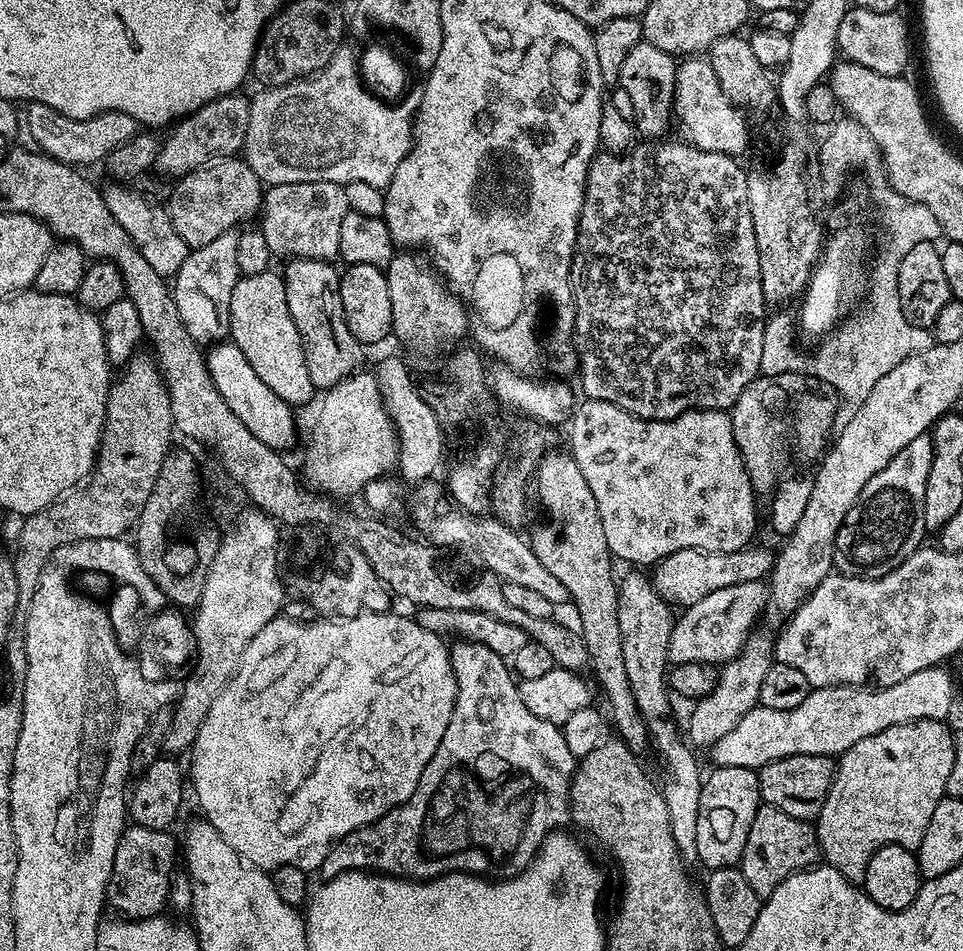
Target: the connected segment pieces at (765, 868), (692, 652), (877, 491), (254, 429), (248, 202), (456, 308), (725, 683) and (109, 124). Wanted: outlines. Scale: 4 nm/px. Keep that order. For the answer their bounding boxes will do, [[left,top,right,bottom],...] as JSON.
[[738,803,821,898],[666,581,764,666],[835,434,932,580],[206,342,298,450],[166,158,265,249],[386,250,470,352],[688,633,775,748],[26,103,138,166]]

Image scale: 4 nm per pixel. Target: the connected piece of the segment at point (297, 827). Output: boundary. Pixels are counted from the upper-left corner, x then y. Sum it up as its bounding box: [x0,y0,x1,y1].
[190,611,456,873]

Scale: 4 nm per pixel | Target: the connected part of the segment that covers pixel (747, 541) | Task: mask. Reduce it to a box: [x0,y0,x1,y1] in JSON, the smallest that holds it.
[568,399,758,566]

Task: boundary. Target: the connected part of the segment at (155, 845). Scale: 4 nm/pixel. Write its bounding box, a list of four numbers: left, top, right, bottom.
[106,826,178,920]

